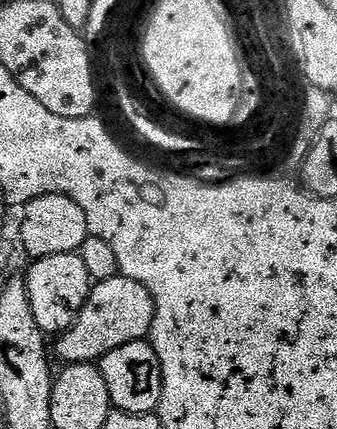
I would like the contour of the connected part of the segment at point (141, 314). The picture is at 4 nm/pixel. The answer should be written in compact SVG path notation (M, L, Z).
M115 275L110 277L110 281L96 283L88 295L88 304L81 309L72 328L55 340L55 358L57 355L64 359L65 364L96 363L110 349L118 349L118 345L147 340L152 334L155 312L154 301L146 285L130 281L126 275Z

